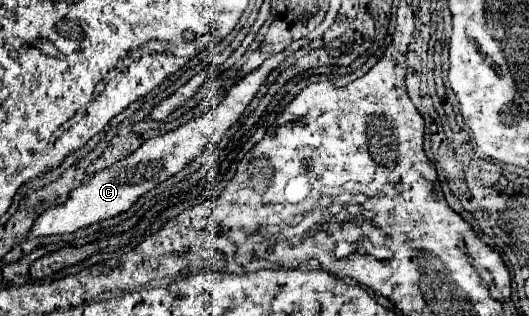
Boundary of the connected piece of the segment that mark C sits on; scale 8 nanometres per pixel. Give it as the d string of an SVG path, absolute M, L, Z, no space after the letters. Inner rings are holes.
M280 55L280 59L272 59L272 63L262 63L258 69L250 71L248 75L244 75L240 79L238 89L230 89L228 97L224 97L224 101L220 101L216 107L204 111L200 117L180 125L174 131L168 131L164 135L152 137L148 141L144 141L132 155L124 157L122 161L96 171L94 175L90 175L86 179L84 185L76 187L72 191L72 195L68 195L66 203L60 207L52 207L46 209L32 225L30 229L30 237L42 237L42 235L56 235L56 233L72 233L76 229L88 227L96 221L114 217L118 213L124 213L126 209L132 207L132 203L144 195L146 191L154 189L158 183L166 181L168 177L172 177L174 173L178 173L180 169L186 167L186 163L190 159L194 159L196 155L202 153L204 145L218 143L222 139L222 135L226 133L226 129L240 117L240 113L246 109L246 105L252 101L252 97L256 95L256 91L260 89L260 85L266 81L268 73L272 69L276 69L280 63L284 61L284 55Z

